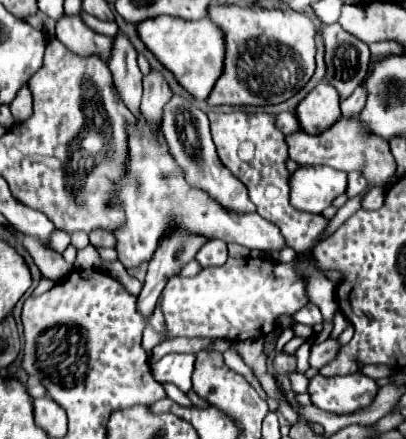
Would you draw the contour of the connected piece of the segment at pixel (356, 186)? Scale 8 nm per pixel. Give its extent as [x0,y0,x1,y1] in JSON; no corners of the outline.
[347,172,367,198]

